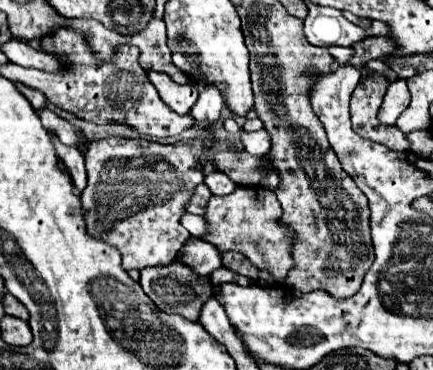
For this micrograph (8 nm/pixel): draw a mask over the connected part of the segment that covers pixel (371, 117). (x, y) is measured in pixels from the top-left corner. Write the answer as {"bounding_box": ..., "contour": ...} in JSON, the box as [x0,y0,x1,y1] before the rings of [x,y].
{"bounding_box":[351,72,411,150],"contour":[[[369,72],[367,82],[359,84],[351,96],[353,130],[373,142],[385,144],[391,150],[411,150],[407,136],[397,126],[385,126],[377,120],[377,108],[387,90],[387,78],[381,72]]]}

